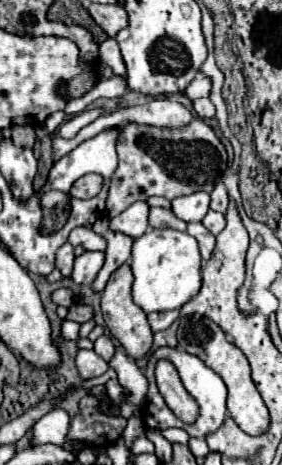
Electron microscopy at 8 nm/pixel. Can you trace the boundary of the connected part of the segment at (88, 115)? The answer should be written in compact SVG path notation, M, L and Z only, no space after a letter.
M95 107L95 109L83 111L83 113L79 113L79 115L71 117L69 121L61 123L61 127L59 127L59 137L63 137L63 139L71 139L71 137L75 137L75 135L77 135L77 131L79 131L81 127L89 125L91 121L95 121L101 113L103 113L103 109L101 109L101 107Z

